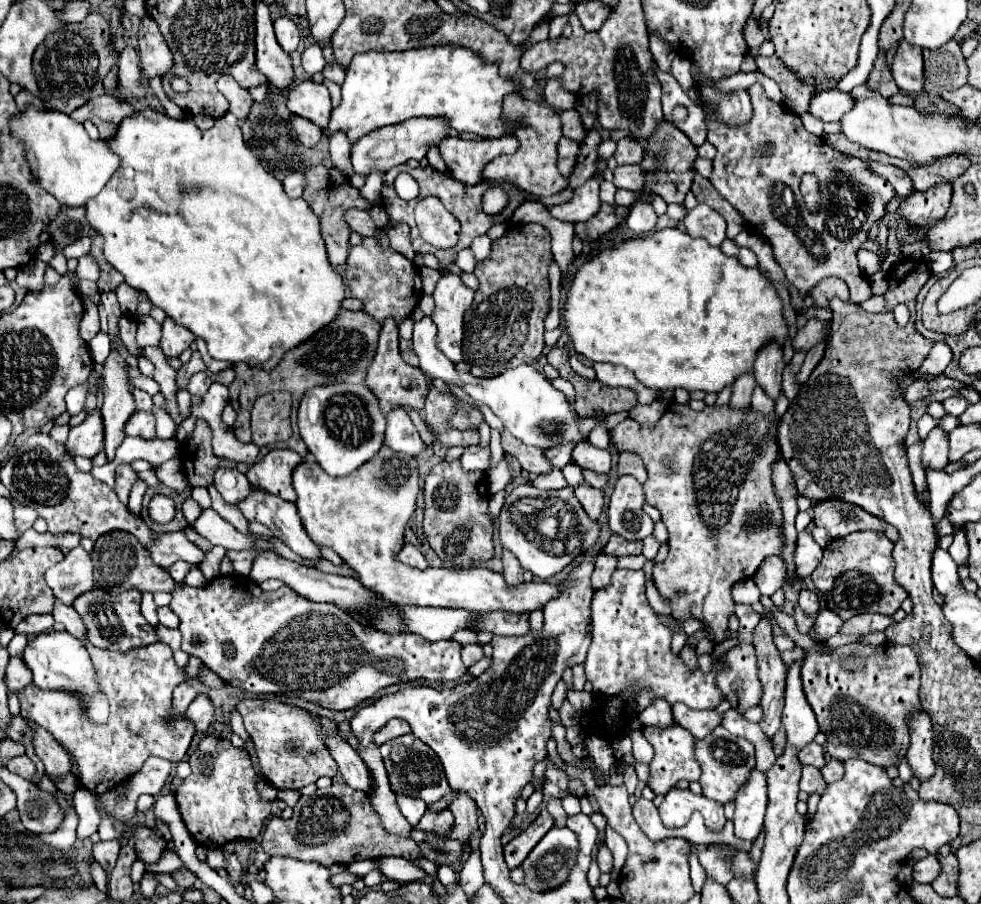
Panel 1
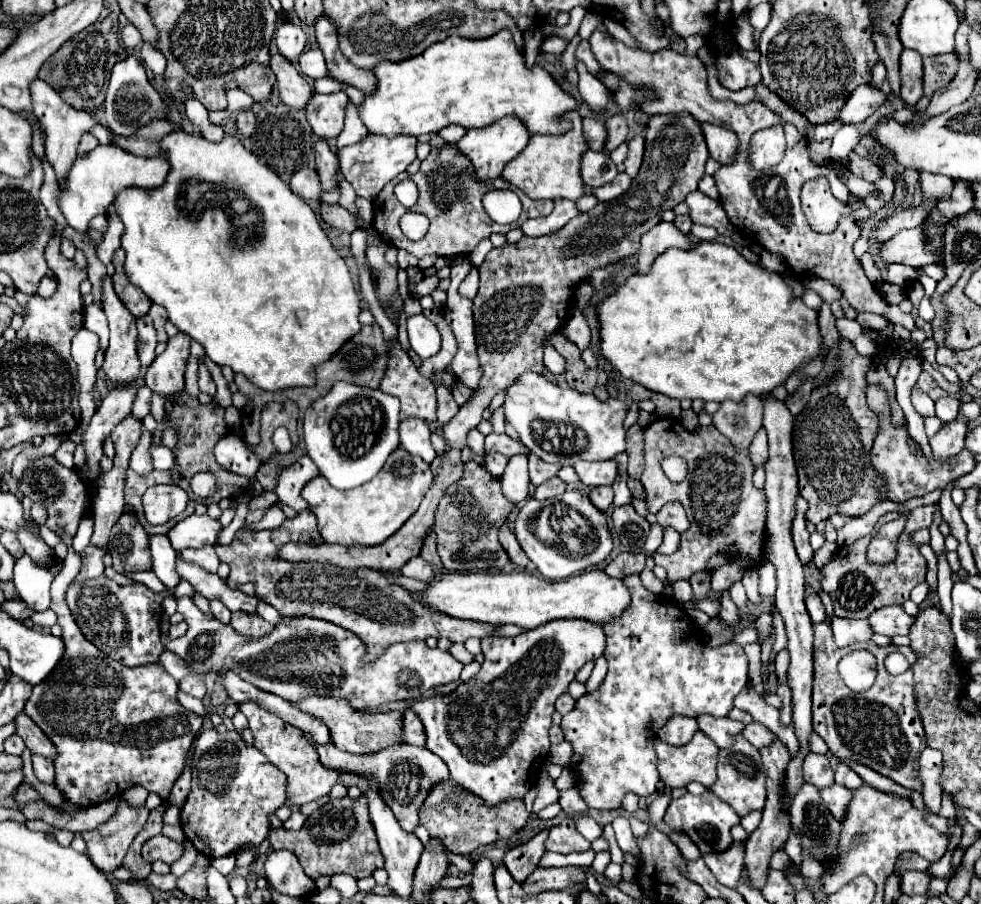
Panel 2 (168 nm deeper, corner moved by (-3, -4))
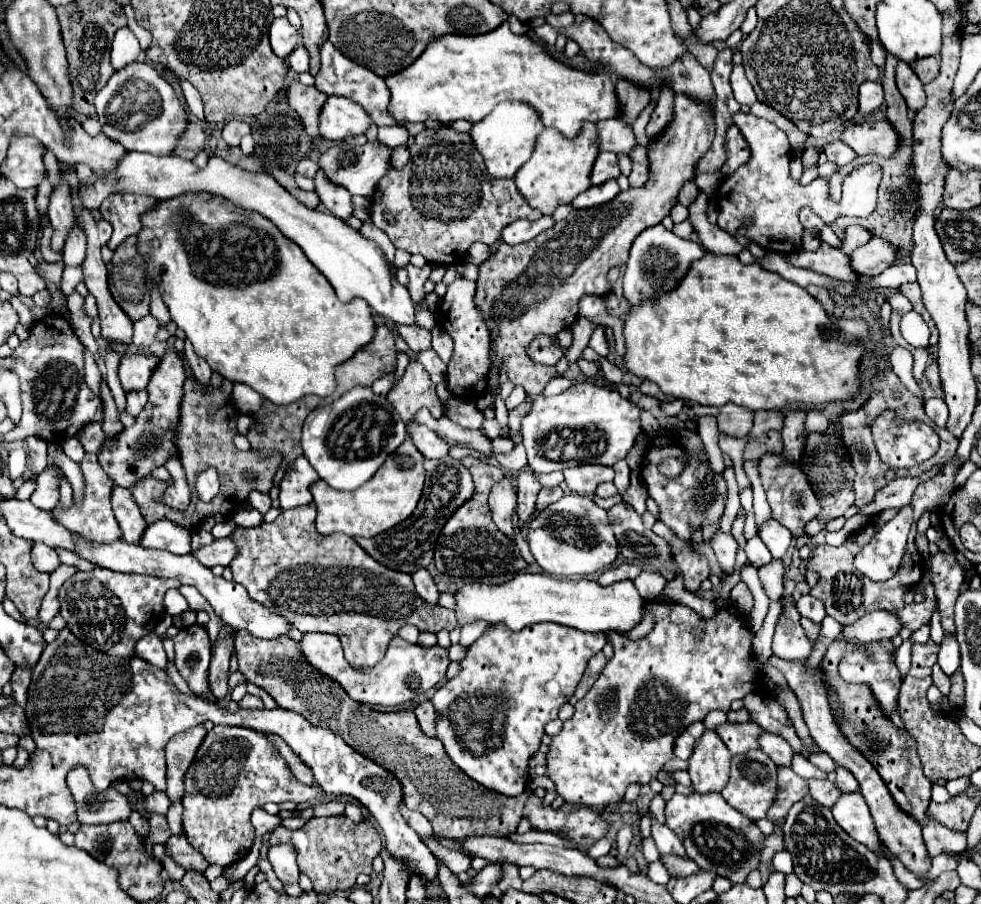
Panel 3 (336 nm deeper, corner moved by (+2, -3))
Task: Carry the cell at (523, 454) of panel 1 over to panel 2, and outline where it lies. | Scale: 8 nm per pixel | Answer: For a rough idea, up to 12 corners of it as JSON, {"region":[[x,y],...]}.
{"region":[[489,434],[485,452],[501,452],[505,456],[527,454],[521,442],[507,434]]}

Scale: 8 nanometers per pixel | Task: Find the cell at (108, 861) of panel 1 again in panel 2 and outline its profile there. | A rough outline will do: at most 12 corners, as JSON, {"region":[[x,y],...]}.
{"region":[[121,800],[107,824],[81,832],[93,864],[113,874],[147,822]]}

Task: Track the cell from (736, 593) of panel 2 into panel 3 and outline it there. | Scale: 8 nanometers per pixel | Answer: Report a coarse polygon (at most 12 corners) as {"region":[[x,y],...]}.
{"region":[[714,533],[710,543],[726,575],[734,575],[736,539]]}

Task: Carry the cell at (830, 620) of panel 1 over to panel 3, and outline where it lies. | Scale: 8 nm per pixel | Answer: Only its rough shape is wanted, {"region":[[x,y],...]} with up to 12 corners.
{"region":[[872,611],[844,625],[842,637],[868,645],[898,635],[892,613]]}

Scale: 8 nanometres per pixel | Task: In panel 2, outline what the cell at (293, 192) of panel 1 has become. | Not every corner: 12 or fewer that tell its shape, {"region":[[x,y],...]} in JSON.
{"region":[[301,168],[289,182],[305,200],[319,200],[317,172]]}

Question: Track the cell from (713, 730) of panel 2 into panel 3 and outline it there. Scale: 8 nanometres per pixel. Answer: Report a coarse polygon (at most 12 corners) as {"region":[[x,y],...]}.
{"region":[[722,723],[714,731],[732,755],[758,747],[760,727]]}

